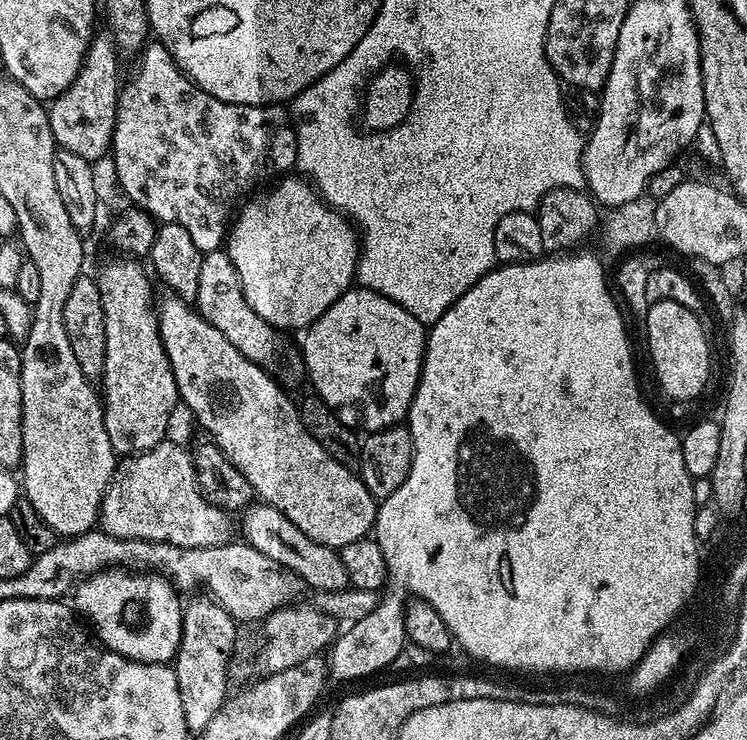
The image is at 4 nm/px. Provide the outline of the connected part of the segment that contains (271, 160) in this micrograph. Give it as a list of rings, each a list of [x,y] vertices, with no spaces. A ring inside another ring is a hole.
[[[159,42],[145,44],[138,59],[136,73],[123,81],[116,98],[116,125],[110,149],[116,180],[132,199],[129,201],[149,212],[153,220],[182,226],[202,254],[219,252],[226,240],[226,229],[238,205],[249,195],[247,192],[255,184],[271,176],[279,177],[284,174],[279,172],[295,165],[296,129],[293,121],[283,107],[275,104],[231,104],[206,94],[193,84],[174,62],[166,46]]]

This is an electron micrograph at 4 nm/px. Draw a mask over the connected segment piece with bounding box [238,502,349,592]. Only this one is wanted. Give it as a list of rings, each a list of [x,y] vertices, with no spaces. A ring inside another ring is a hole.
[[[253,502],[244,509],[238,520],[238,528],[244,531],[243,539],[254,550],[266,554],[274,562],[278,562],[283,568],[292,571],[299,580],[303,580],[309,589],[316,592],[329,592],[330,590],[342,590],[349,587],[346,568],[342,566],[342,558],[337,549],[326,546],[322,542],[314,542],[286,514],[263,502]],[[240,520],[240,524],[239,524]]]

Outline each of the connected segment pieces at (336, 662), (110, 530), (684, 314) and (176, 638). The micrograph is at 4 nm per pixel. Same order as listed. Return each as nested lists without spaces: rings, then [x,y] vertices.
[[[381,599],[366,618],[355,621],[348,633],[337,635],[326,656],[326,668],[336,680],[360,680],[371,672],[380,672],[392,664],[406,648],[404,635],[404,604],[396,600]]]
[[[165,438],[159,444],[155,444],[150,450],[145,452],[137,452],[131,456],[125,456],[117,463],[116,472],[112,475],[112,481],[108,484],[102,502],[100,503],[100,515],[98,517],[99,527],[106,534],[117,536],[123,540],[153,540],[154,542],[164,542],[166,544],[173,544],[179,548],[209,548],[210,546],[218,546],[219,544],[229,543],[233,539],[232,528],[234,532],[234,524],[230,521],[229,513],[224,509],[214,506],[203,492],[200,490],[200,483],[196,481],[196,468],[192,465],[192,452],[189,449],[184,449],[182,445],[175,444],[172,438]]]
[[[663,300],[649,304],[642,324],[648,335],[648,352],[652,355],[652,368],[661,390],[672,400],[694,399],[707,386],[708,375],[712,372],[712,348],[704,333],[705,321],[686,310],[686,306]]]
[[[120,566],[105,568],[103,572],[85,576],[76,585],[75,596],[75,611],[90,628],[92,623],[91,631],[103,647],[127,660],[147,664],[175,661],[182,634],[182,600],[164,576],[147,570],[125,570]]]

